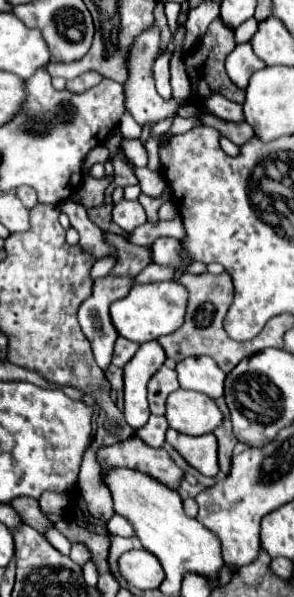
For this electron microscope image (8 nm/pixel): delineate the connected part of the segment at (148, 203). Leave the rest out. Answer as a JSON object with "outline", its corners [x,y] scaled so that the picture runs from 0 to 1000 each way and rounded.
{"outline":[[[568,313],[548,333],[520,333],[520,330],[493,327],[493,323],[480,323],[480,330],[473,330],[473,340],[480,340],[480,343],[486,343],[486,350],[500,353],[500,367],[507,367],[514,374],[534,374],[534,370],[541,370],[541,360],[534,360],[534,353],[541,353],[541,347],[548,347],[561,337],[575,337],[575,333],[582,333],[582,327],[575,327],[575,313]]]}

